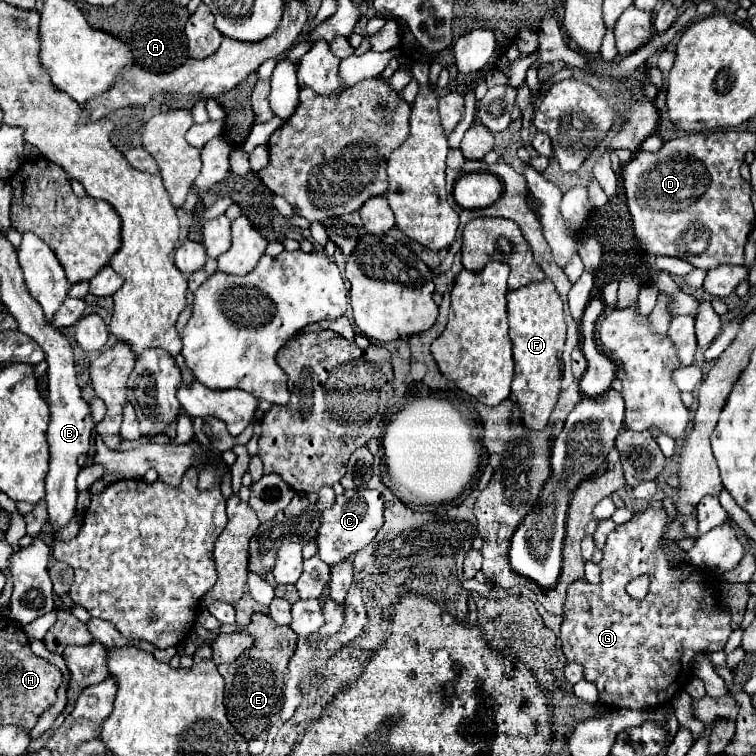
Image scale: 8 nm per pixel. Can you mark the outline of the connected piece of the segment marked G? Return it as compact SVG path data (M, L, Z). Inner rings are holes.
M647 507L641 513L633 513L631 521L617 525L607 537L603 561L599 563L601 581L593 585L585 579L577 579L567 591L561 623L563 655L569 661L583 665L585 679L597 685L599 703L613 709L645 709L671 701L691 681L697 655L723 651L731 635L731 611L715 589L713 573L709 569L693 569L689 563L681 563L677 567L671 565L663 543L663 533L669 523L671 519L661 507ZM639 575L651 577L651 587L643 601L633 599L625 591L625 585Z

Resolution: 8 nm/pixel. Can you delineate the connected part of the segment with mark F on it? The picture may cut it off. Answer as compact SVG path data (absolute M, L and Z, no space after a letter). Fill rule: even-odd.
M549 279L539 283L529 283L521 289L507 293L507 311L509 311L509 337L513 343L513 361L515 361L515 377L511 383L511 393L517 397L517 403L523 413L523 423L531 431L541 431L551 411L555 409L557 395L561 389L561 351L565 345L565 315L563 315L563 301L557 295L557 289Z

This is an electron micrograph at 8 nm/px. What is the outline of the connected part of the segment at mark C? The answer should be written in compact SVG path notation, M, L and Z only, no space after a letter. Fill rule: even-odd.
M371 489L343 491L341 495L335 497L333 507L321 513L321 527L315 539L319 545L319 557L331 567L349 559L375 539L381 525L383 525L383 495L379 491Z

